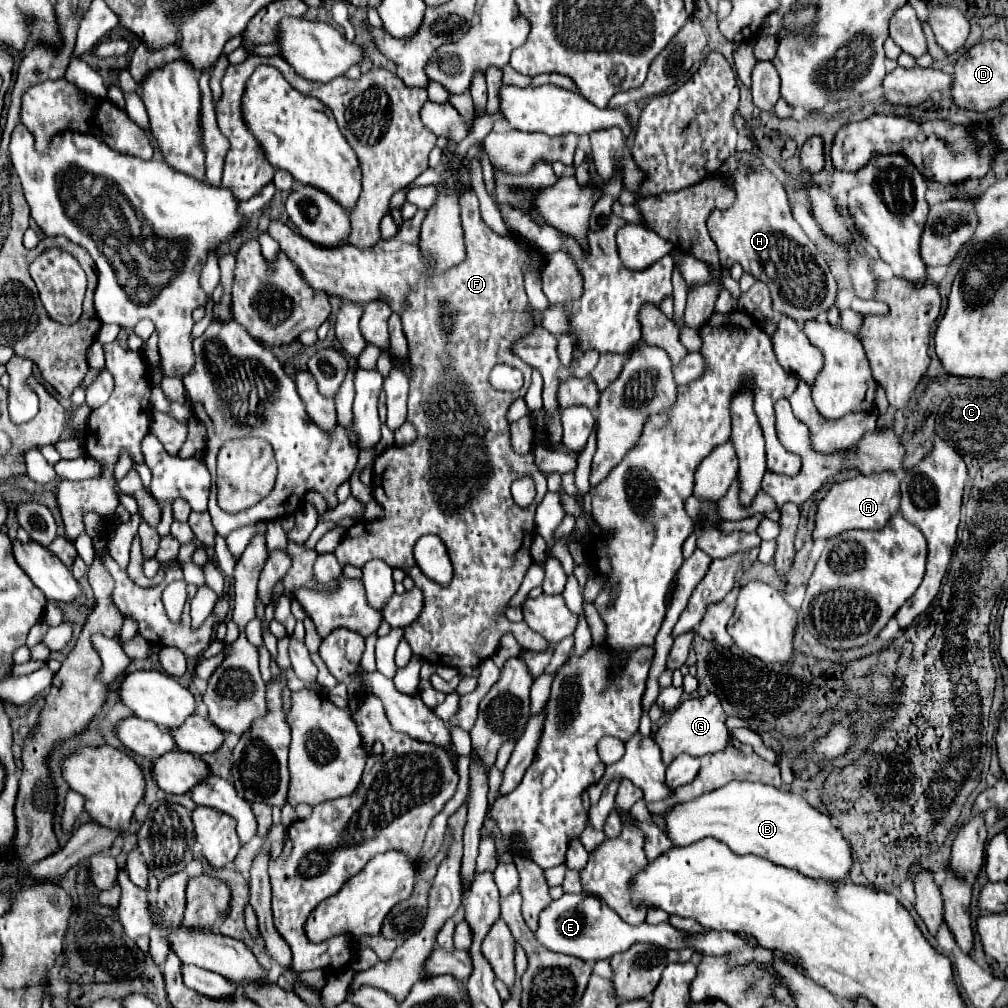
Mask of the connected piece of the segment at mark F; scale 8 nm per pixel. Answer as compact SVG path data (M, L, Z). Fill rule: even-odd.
M466 192L460 200L460 206L468 256L450 272L432 278L424 276L426 262L420 258L418 250L418 234L426 210L418 210L410 220L404 220L400 232L394 238L378 240L374 248L354 248L352 244L348 244L342 248L322 250L276 220L272 220L270 224L270 236L280 242L282 250L298 266L304 280L312 288L351 302L383 300L402 320L402 328L410 346L413 373L409 381L408 420L418 428L418 438L410 446L392 446L384 450L374 462L372 492L376 502L384 508L386 516L384 520L352 524L346 530L340 546L336 548L336 558L342 566L352 564L358 568L362 568L372 558L380 558L388 566L404 570L414 580L416 588L420 588L424 594L422 614L404 630L404 638L408 640L412 654L420 656L426 662L432 662L434 666L474 668L496 652L500 638L506 632L512 632L520 646L526 650L542 652L548 648L548 642L534 630L530 630L524 622L514 624L504 618L504 608L518 592L526 570L532 566L530 546L534 538L534 510L548 492L546 478L536 468L534 456L516 456L516 452L510 448L510 428L506 422L508 406L518 396L522 398L526 394L532 376L532 368L510 352L510 346L520 340L522 334L532 332L530 318L524 312L528 306L528 298L524 292L522 266L540 268L542 256L530 250L520 240L494 234L480 218L478 198L474 192ZM496 364L514 366L524 374L524 386L520 388L520 392L511 394L492 390L492 386L488 384L488 374ZM522 476L530 476L536 484L536 496L528 508L520 508L510 494L512 482ZM424 534L440 536L448 548L448 556L454 566L454 578L448 586L440 586L426 578L414 560L414 544Z

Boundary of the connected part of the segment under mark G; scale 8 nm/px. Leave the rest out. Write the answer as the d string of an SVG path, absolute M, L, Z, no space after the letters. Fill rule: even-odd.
M714 694L704 698L688 698L684 700L670 716L670 720L658 728L656 744L662 748L662 760L668 766L678 754L686 752L690 756L704 756L722 750L728 744L728 732L724 726L726 714L722 710L720 700Z

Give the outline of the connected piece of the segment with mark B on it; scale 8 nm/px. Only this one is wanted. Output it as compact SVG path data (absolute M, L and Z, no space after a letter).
M730 782L692 802L676 804L666 812L666 826L674 846L716 838L734 854L762 856L810 878L840 880L848 874L852 864L850 846L830 816L812 808L802 796L766 784Z

